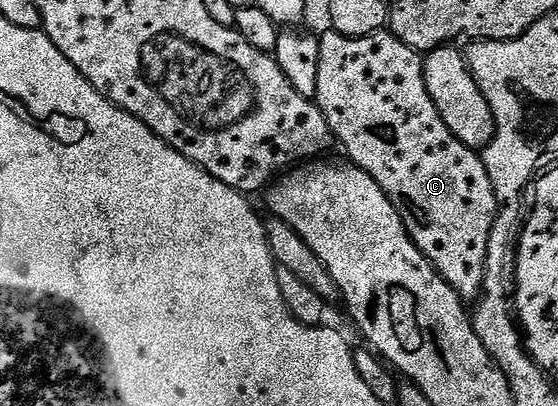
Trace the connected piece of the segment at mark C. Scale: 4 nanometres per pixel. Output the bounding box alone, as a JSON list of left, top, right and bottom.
[315,31,497,303]

